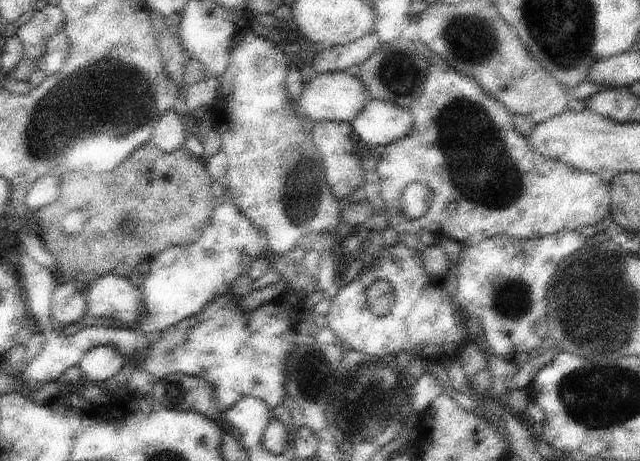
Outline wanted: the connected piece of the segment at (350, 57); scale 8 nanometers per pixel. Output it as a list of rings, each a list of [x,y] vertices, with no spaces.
[[[372,32],[364,37],[347,44],[338,44],[331,48],[324,48],[312,62],[312,69],[318,74],[345,72],[353,65],[363,66],[365,61],[379,48],[381,41]]]

